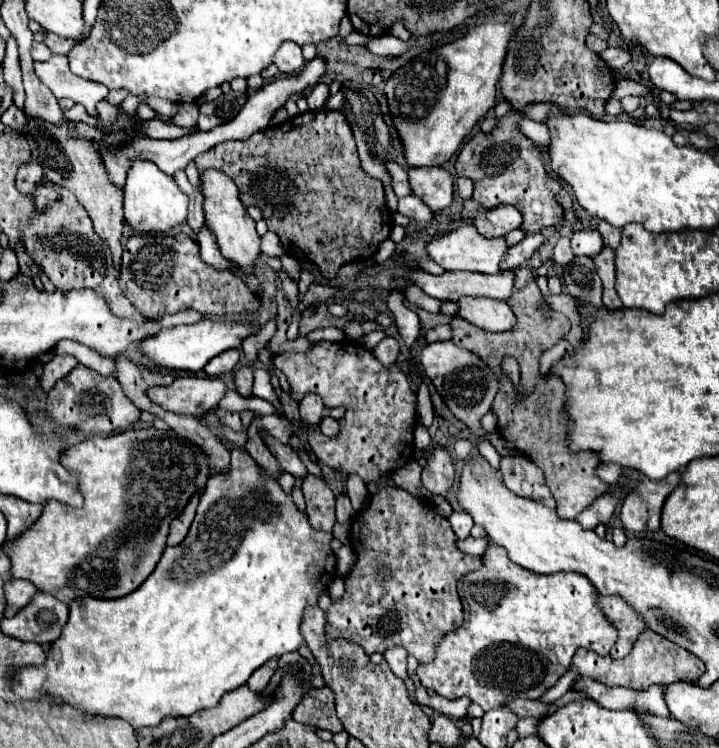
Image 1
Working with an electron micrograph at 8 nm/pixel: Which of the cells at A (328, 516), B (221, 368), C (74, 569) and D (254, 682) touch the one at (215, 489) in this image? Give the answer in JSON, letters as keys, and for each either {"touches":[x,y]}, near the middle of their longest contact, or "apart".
{"A":{"touches":[315,527]},"B":"apart","C":{"touches":[123,595]},"D":{"touches":[259,667]}}

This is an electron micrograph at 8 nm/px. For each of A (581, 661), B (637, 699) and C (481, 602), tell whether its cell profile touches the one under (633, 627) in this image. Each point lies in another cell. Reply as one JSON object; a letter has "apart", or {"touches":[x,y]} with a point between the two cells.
{"A":{"touches":[634,644]},"B":"apart","C":{"touches":[611,622]}}

